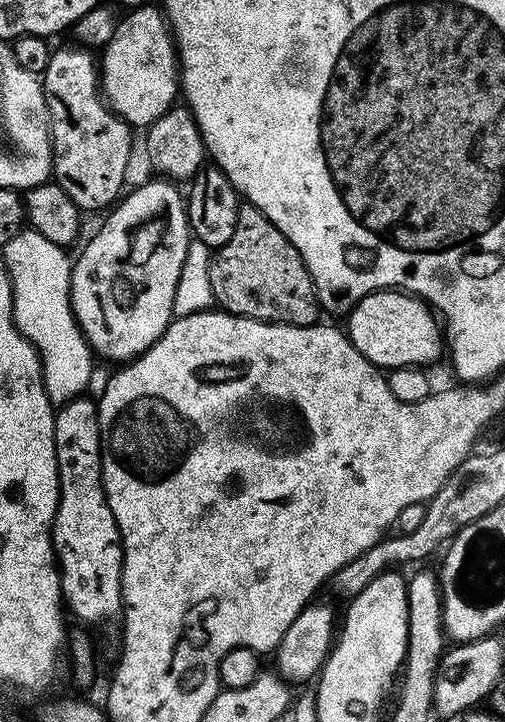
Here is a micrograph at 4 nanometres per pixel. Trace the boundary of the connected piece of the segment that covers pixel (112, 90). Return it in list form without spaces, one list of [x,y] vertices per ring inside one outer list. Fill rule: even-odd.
[[[159,7],[136,8],[119,17],[110,42],[98,56],[100,90],[116,115],[133,129],[144,130],[178,100],[178,61],[174,37]]]

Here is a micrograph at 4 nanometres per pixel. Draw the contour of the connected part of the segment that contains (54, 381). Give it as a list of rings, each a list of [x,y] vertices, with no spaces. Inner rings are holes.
[[[21,230],[17,236],[10,238],[8,244],[3,245],[2,262],[8,268],[8,277],[12,283],[12,317],[16,329],[23,334],[36,348],[40,355],[40,365],[44,375],[44,389],[53,406],[59,406],[76,400],[89,390],[88,383],[92,380],[92,360],[94,349],[89,346],[88,339],[76,321],[70,302],[70,282],[72,281],[73,261],[61,245],[50,242],[50,238],[42,238],[42,234],[31,230]]]

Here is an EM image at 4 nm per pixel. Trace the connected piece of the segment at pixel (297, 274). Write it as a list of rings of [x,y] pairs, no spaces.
[[[241,203],[238,210],[238,226],[226,246],[215,249],[209,262],[210,288],[213,290],[215,303],[221,309],[235,316],[245,316],[251,320],[261,320],[267,324],[289,324],[305,328],[321,319],[320,299],[316,296],[316,287],[310,270],[298,250],[288,241],[286,234],[250,203]]]

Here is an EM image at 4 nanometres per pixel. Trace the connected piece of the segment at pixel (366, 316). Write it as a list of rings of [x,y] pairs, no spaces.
[[[377,290],[363,296],[347,313],[346,335],[370,363],[381,370],[429,366],[442,356],[442,328],[434,312],[418,296],[399,290]]]

